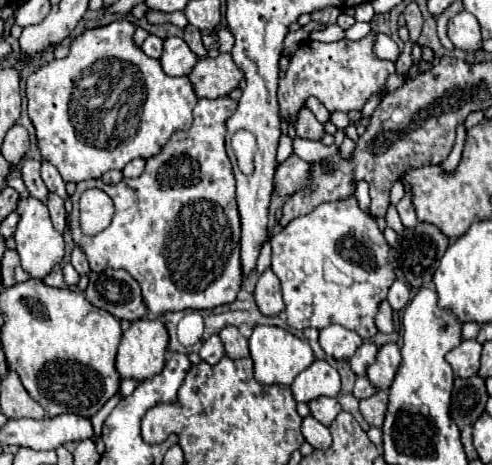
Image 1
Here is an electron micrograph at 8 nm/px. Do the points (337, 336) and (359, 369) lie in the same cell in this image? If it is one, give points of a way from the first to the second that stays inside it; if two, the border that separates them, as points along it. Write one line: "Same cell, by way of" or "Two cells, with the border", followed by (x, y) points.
Two cells, with the border (348, 361), (349, 358), (353, 357), (353, 354), (355, 354), (357, 348), (359, 348), (359, 346), (361, 346), (361, 344), (363, 344), (364, 341)

